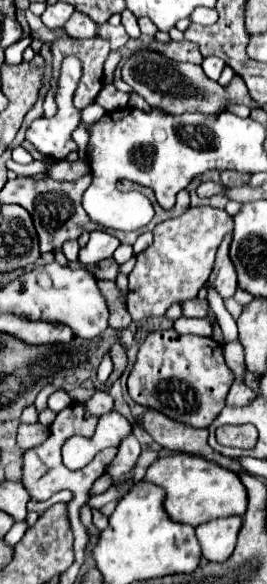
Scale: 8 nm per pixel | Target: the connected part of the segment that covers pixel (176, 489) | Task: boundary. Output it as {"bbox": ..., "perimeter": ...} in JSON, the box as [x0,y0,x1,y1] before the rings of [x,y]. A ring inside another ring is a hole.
{"bbox":[146,454,248,526],"perimeter":[[[172,454],[158,458],[146,472],[146,478],[166,490],[166,512],[172,520],[190,526],[200,526],[214,518],[226,518],[244,514],[248,506],[246,488],[238,474],[218,466],[216,462],[204,460],[190,454]]]}

